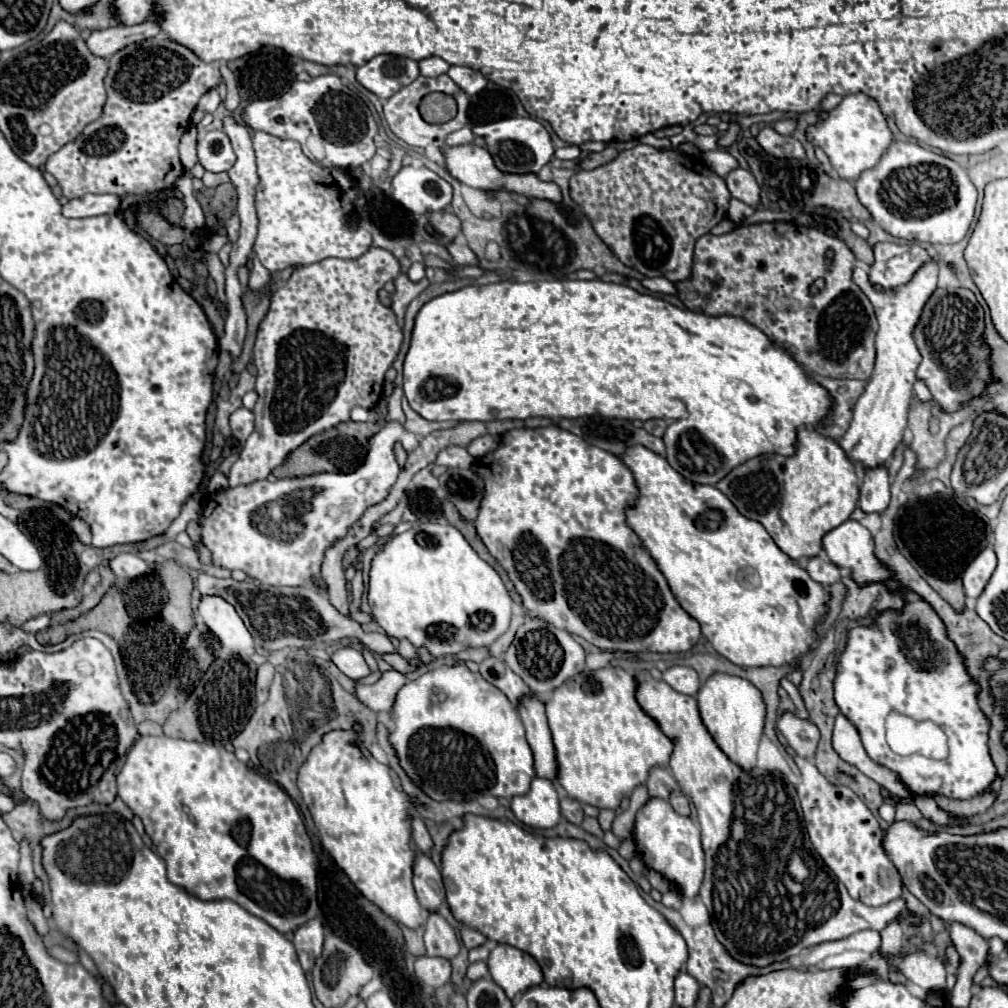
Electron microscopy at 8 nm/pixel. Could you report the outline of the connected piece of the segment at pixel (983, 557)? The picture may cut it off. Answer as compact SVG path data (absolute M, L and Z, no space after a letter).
M984 548L966 568L964 576L962 576L962 584L964 584L964 592L968 598L978 598L986 586L986 582L990 580L992 572L996 568L996 554L992 548Z

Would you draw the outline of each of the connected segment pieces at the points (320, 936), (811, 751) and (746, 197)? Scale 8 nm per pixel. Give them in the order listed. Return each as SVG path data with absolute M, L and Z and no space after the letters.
M310 920L308 924L300 926L294 932L292 938L300 964L304 968L304 972L310 974L310 968L314 968L314 960L322 954L322 944L324 944L324 928L320 920Z
M782 714L778 718L778 730L784 734L786 742L794 748L794 752L806 760L816 756L816 744L818 744L818 728L808 722L796 718L796 714Z
M734 168L726 176L726 186L728 186L728 190L734 198L746 202L748 206L758 206L760 204L760 186L748 170Z

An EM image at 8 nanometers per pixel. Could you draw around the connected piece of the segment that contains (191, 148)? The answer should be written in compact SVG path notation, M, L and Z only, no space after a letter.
M190 126L184 132L182 140L180 140L180 160L182 160L182 166L186 170L190 170L198 162L198 158L196 158L196 140L198 140L198 128Z

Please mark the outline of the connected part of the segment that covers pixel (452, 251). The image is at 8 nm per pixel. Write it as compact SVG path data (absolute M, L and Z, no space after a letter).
M450 242L450 244L444 244L448 254L454 258L454 262L458 266L468 266L468 264L476 264L476 254L466 246L466 244L458 244L458 242Z

